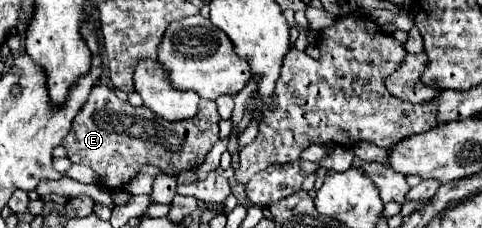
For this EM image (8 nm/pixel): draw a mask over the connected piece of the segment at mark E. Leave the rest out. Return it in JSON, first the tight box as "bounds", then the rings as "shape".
{"bounds":[61,84,219,190],"shape":[[[97,84],[93,86],[83,110],[73,120],[73,126],[61,146],[67,148],[67,158],[71,162],[89,166],[103,188],[121,190],[137,176],[143,164],[153,164],[167,170],[171,176],[201,166],[219,138],[219,120],[215,102],[201,100],[199,114],[195,118],[167,122],[145,106],[135,108],[129,102],[119,100],[113,88]]]}

